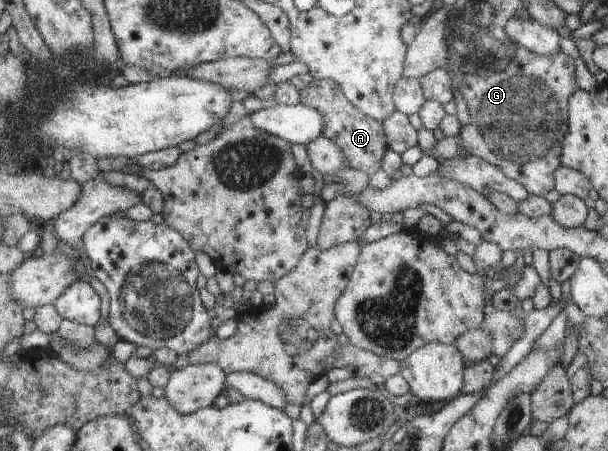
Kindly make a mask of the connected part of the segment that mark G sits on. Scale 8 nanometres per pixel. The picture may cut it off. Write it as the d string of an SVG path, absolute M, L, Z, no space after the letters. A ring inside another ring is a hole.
M515 45L514 55L501 70L485 68L481 74L463 72L458 92L468 108L468 122L459 129L455 140L466 153L496 166L507 178L523 186L529 195L544 197L554 188L553 173L557 166L561 141L567 130L568 98L578 89L573 59L561 51L538 55Z

